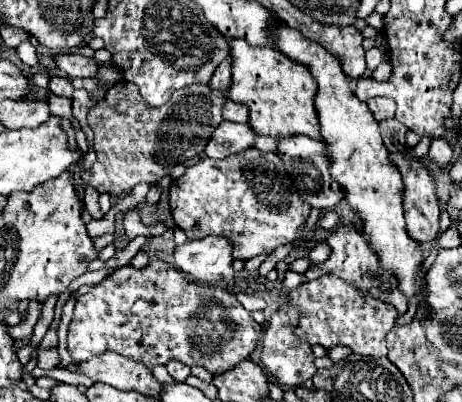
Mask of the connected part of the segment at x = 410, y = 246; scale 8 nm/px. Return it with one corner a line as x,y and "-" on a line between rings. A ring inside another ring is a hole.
280,27
276,33
276,47
288,55
290,59
306,65
314,79
318,81
316,93
316,111
320,117
322,137
326,147
330,149
330,171
332,177
344,187
348,205
358,211
364,221
364,235
370,241
370,247
380,255
382,269
394,271
400,289
406,297
418,297
424,301
424,277
420,275
422,265
422,249
404,227
404,213
402,213
402,177
396,165
390,163
388,151
382,143
378,123
372,119
366,103
358,101
356,95
350,91
348,77
340,71
340,61
324,47
316,45
302,37
300,31
290,27

